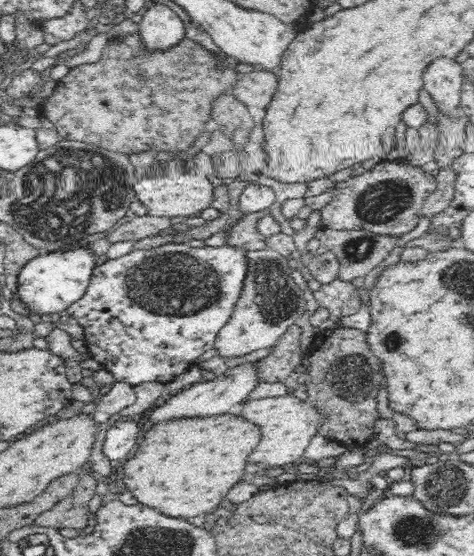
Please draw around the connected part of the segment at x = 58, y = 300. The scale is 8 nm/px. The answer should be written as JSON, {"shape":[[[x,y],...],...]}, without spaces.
{"shape":[[[91,245],[78,246],[73,250],[41,252],[33,256],[20,270],[20,295],[34,311],[55,316],[76,302],[94,276],[98,255]]]}

